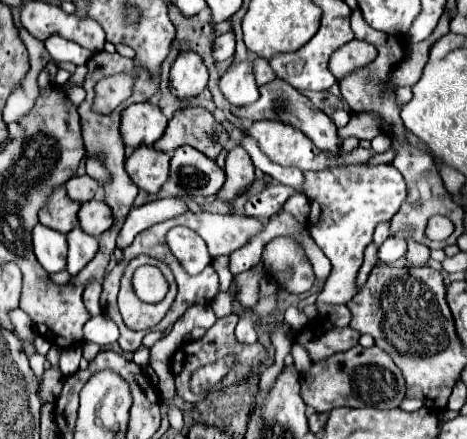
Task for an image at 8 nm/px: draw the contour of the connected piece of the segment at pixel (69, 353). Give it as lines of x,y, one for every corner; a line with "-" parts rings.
72,347
72,349
64,349
60,355
60,371
64,375
72,375
74,371
78,371
78,363
82,359
82,347

